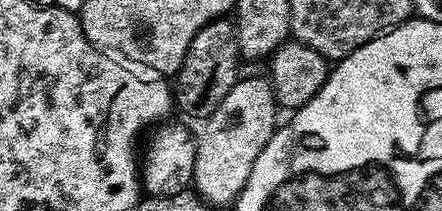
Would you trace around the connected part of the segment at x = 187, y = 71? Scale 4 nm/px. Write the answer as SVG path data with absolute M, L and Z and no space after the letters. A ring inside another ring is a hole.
M228 16L215 18L197 32L194 40L190 40L190 48L186 48L180 70L174 75L174 102L178 110L197 120L209 118L214 108L226 100L226 92L234 88L241 73L240 65L242 59L235 21Z

